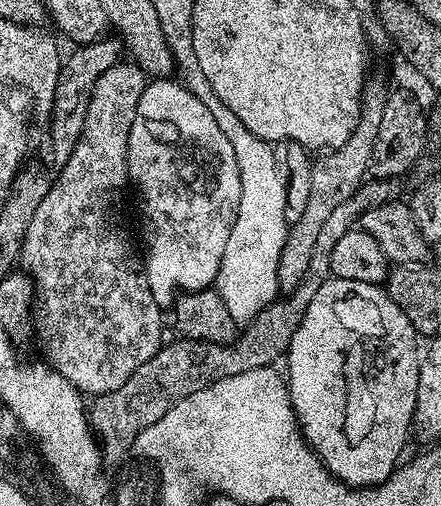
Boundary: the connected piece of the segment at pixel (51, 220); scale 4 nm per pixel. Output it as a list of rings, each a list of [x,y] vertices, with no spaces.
[[[128,60],[117,62],[115,66],[106,68],[106,72],[102,72],[98,76],[91,94],[88,95],[88,111],[84,117],[83,126],[79,127],[78,130],[80,139],[77,140],[76,147],[69,152],[68,159],[65,162],[63,159],[50,192],[44,197],[42,204],[38,204],[34,216],[28,222],[26,234],[20,248],[18,262],[23,273],[32,279],[34,302],[38,307],[38,318],[40,314],[40,334],[44,337],[44,350],[48,353],[48,358],[46,357],[47,365],[57,370],[62,376],[66,376],[66,380],[70,380],[70,384],[74,384],[77,390],[85,396],[105,394],[106,392],[114,392],[114,388],[122,388],[122,384],[126,384],[126,380],[130,380],[132,373],[142,364],[146,364],[146,360],[150,360],[150,356],[157,354],[162,345],[162,339],[160,339],[164,334],[164,326],[160,323],[162,308],[154,300],[154,296],[150,296],[150,284],[146,280],[141,255],[138,250],[136,254],[135,248],[132,247],[132,238],[128,235],[127,228],[124,227],[124,186],[126,190],[129,185],[128,137],[130,136],[130,124],[136,115],[138,100],[142,96],[145,85],[146,75],[144,71]]]

